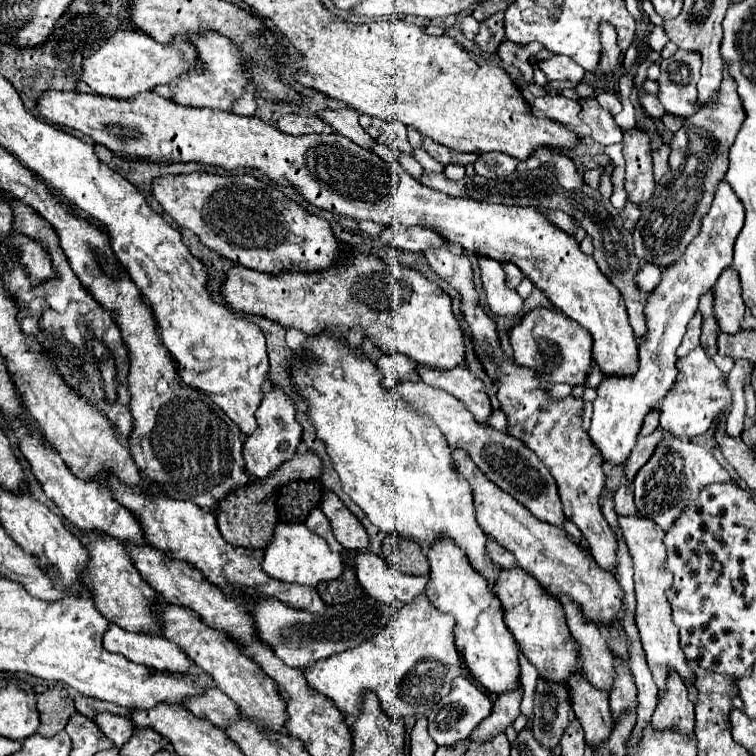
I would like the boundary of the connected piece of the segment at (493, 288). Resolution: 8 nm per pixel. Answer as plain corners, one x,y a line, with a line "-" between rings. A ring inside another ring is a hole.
479,256
479,270
481,270
481,280
491,312
519,314
523,308
523,298
513,288
507,288
501,262
489,256

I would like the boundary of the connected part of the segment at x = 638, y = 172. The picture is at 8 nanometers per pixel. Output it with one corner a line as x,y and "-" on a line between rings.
639,128
623,132
623,156
625,156
625,190
629,194
629,200
633,200
635,204
645,204
655,190
649,136

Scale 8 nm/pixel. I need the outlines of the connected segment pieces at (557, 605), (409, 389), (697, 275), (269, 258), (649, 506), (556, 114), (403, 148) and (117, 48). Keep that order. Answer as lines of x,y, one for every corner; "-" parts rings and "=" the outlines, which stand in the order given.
501,568
497,582
493,586
495,596
503,606
503,622
513,634
519,650
527,656
527,660
539,670
543,678
565,682
571,674
581,672
577,658
577,644
571,638
571,632
563,618
563,608
557,596
549,594
533,576
529,576
523,568
=
403,382
397,386
397,394
407,400
417,410
429,414
429,418
437,424
441,434
445,436
447,444
453,448
463,448
471,460
477,464
479,470
487,478
495,482
503,492
511,494
519,504
523,504
535,518
563,528
567,522
567,516
561,510
561,500
557,494
557,484
551,476
551,472
543,466
543,462
533,454
533,450
525,448
525,444
509,434
503,434
487,424
481,424
473,418
473,414
449,392
427,386
423,382
=
721,180
717,184
709,212
705,214
705,218
701,218
701,230
697,238
693,238
693,242
687,246
685,254
681,254
677,262
663,268
661,282
655,290
649,292
643,308
647,332
643,334
641,342
637,342
639,370
629,376
605,376
603,382
597,386
597,398
593,402
595,410
589,436
607,462
619,466
627,460
637,442
643,418
649,414
651,406
655,406
673,386
677,376
675,350
681,344
689,320
697,312
701,294
709,292
715,286
719,274
733,262
733,242
743,228
743,218
745,210
741,200
733,192
733,188
725,180
=
249,174
161,176
153,180
151,196
179,228
191,230
219,256
257,272
317,272
331,266
339,254
339,242
323,218
309,214
297,202
281,196
273,184
=
665,436
657,444
657,450
649,458
649,462
637,472
637,478
633,480
635,506
641,516
647,516
663,530
667,530
677,520
683,506
691,498
697,498
701,488
713,482
733,482
733,480
727,474
727,470
711,456
709,450
687,440
=
547,94
543,98
535,98
535,102
533,102
533,112
537,116
555,120
559,124
567,124
569,120
575,120
579,110
581,110
579,102
569,100
561,94
=
387,122
383,136
377,140
387,144
395,152
395,156
398,156
401,152
413,154
413,148
407,142
407,130
405,130
405,126
401,122
=
117,32
113,34
91,58
83,62
81,80
87,82
97,94
115,98
115,100
129,100
141,92
153,90
159,84
171,84
177,76
197,70
197,48
187,42
173,44
159,44
143,32

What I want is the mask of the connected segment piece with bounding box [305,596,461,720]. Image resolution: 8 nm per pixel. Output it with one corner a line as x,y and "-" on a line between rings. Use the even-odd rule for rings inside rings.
427,596
415,598
413,602
403,604
395,612
395,618
385,628
381,628
373,638
361,642
357,648
315,662
313,668
305,670
305,678
309,680
311,688
331,698
345,716
359,714
365,690
373,690
383,710
393,718
401,720
405,716
421,716
427,710
431,710
445,694
449,694
453,678
461,674
461,658
453,642
453,626
455,626
455,618
451,614
435,610
435,606
429,602

